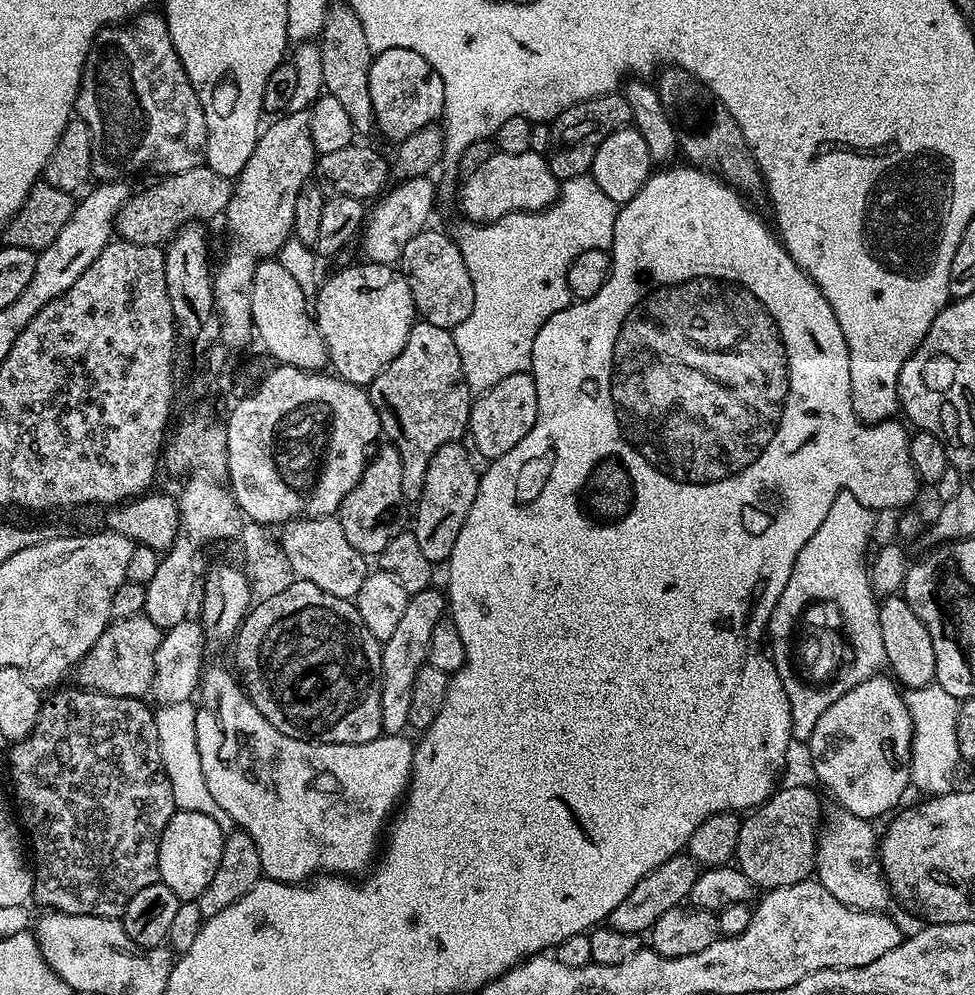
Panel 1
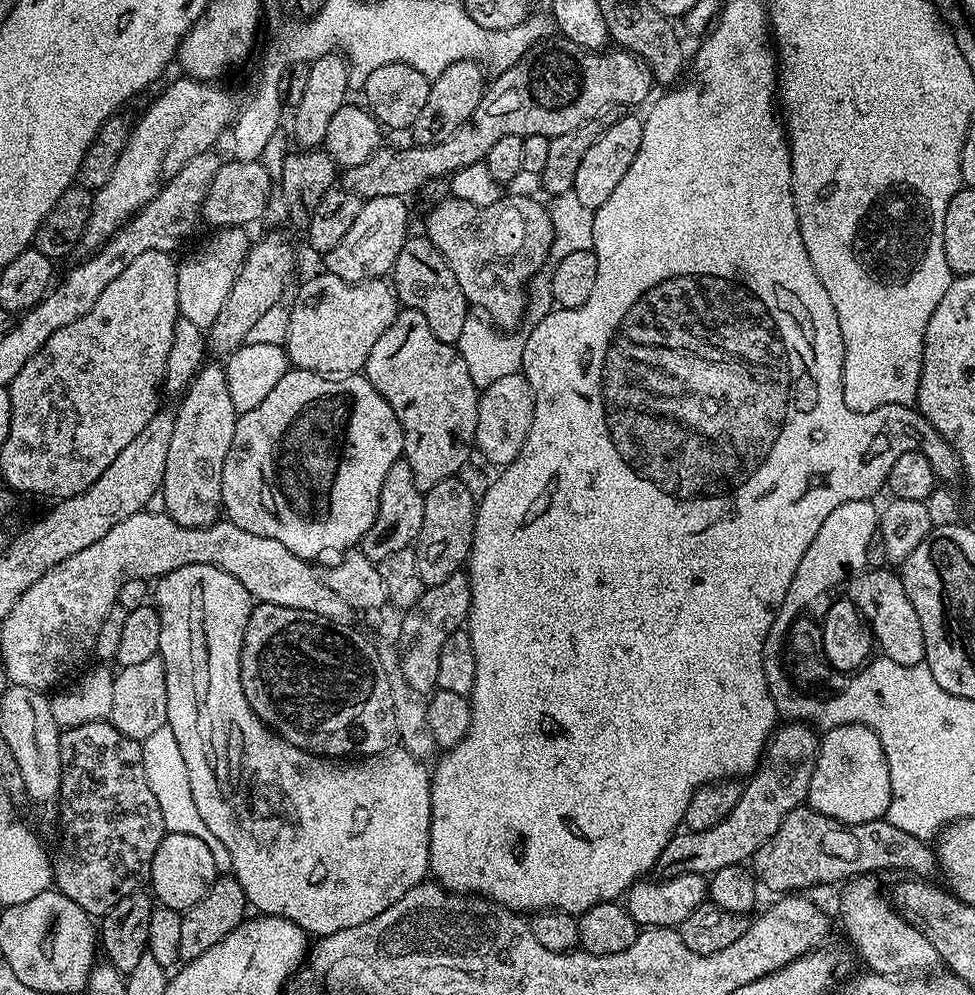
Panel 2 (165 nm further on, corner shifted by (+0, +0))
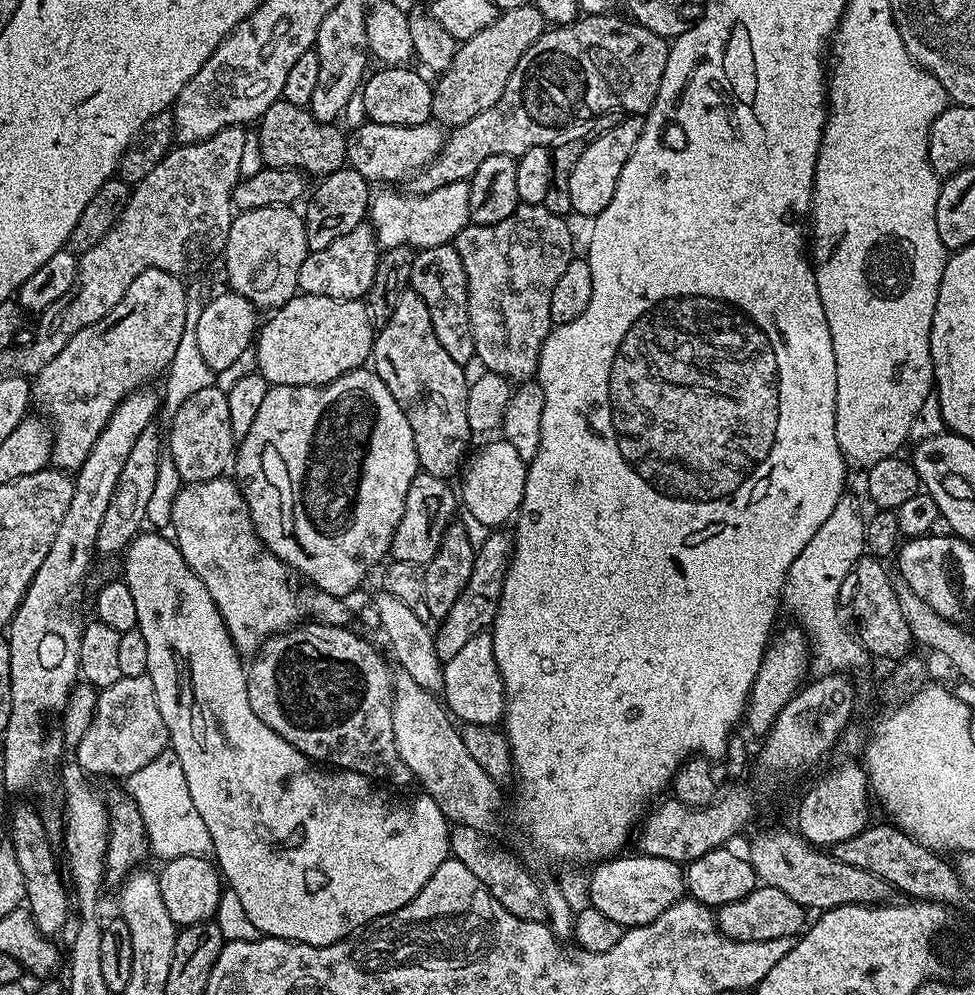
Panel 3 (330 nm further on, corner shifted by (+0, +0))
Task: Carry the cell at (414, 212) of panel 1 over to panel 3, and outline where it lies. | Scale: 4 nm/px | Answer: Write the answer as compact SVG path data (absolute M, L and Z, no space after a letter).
M365 222L354 226L350 234L342 234L342 238L330 242L330 246L308 253L306 262L302 262L302 270L298 270L299 291L309 296L329 296L335 300L358 300L367 297L370 286L374 282L374 270L380 261L381 251L372 232L371 223Z

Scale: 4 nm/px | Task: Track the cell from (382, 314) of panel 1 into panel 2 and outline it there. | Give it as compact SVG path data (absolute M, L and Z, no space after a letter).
M321 271L321 276L310 277L290 300L286 351L291 367L321 374L359 373L397 311L396 293L383 279L351 284Z

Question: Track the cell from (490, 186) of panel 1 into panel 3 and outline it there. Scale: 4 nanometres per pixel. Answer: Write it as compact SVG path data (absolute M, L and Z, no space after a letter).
M468 181L450 182L450 186L438 186L430 194L413 196L403 191L380 190L371 197L367 219L381 249L411 248L419 250L430 246L442 246L455 241L457 234L470 222L468 219Z

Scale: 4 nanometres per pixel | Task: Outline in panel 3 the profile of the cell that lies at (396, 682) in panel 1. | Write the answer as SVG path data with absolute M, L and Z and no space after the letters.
M492 530L484 541L479 541L476 548L476 561L470 574L468 589L460 595L458 602L450 606L450 614L439 621L434 632L436 653L440 661L454 658L470 638L474 638L485 630L491 629L492 621L496 619L496 611L500 605L500 595L504 589L504 579L508 573L508 566L512 563L512 550L514 547L514 536L511 531Z

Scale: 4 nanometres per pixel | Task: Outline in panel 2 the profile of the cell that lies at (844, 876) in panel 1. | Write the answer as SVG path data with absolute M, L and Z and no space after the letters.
M872 874L849 879L843 885L844 893L840 896L840 920L844 923L844 932L852 939L857 954L864 959L864 964L868 967L865 969L871 970L879 976L895 977L899 977L901 974L928 974L939 969L942 961L938 950L934 950L934 946L930 946L930 942L926 942L926 938L922 938L920 931L914 926L910 926L910 922L906 922L906 918L892 907L891 899L885 893L884 896L880 893L880 884L876 880L879 879Z

